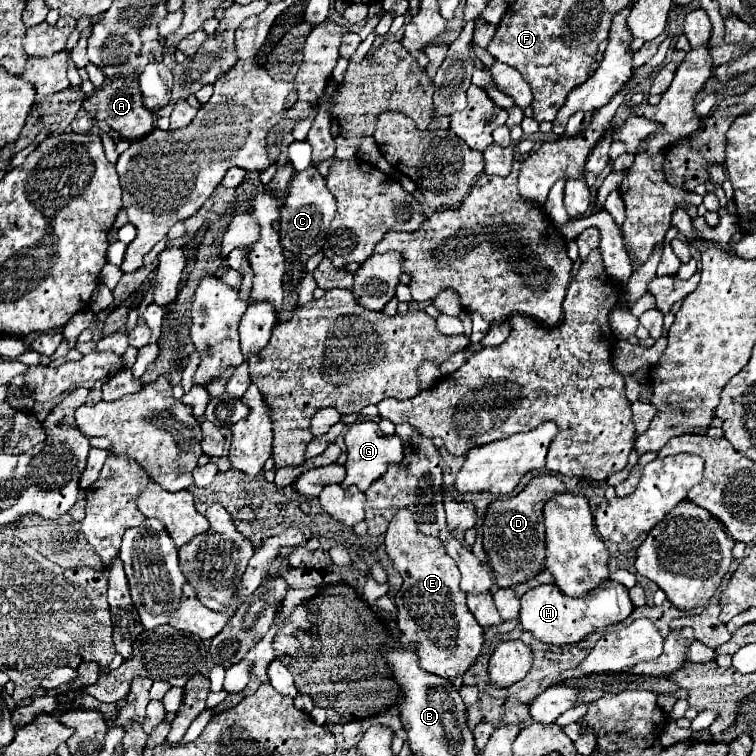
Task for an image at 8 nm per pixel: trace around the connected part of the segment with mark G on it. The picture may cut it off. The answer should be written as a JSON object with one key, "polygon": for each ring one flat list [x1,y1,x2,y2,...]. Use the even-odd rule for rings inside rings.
{"polygon":[[372,420,352,424,352,426,348,428,344,440,346,440,346,456,348,456,348,458,346,458,346,464,344,464,344,468,346,468,346,478,344,478,344,482,340,484,342,488,358,486,360,490,368,490,368,486,386,472,388,464,400,464,400,462,402,462,402,456,404,456,404,454,402,454,402,452,404,452,402,440,400,440,396,434,394,434,394,436,382,434,380,426,378,426,376,422,372,422]]}

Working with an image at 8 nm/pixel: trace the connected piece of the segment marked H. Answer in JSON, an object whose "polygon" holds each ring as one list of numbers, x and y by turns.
{"polygon":[[608,580,606,586,600,586,582,598,570,598,562,594,554,584,540,584,528,590,520,598,520,602,522,602,522,608,520,608,522,628,530,632,536,640,548,642,548,644,576,644,594,630,604,630,608,626,614,626,626,620,634,610,628,590,622,584,612,580]]}

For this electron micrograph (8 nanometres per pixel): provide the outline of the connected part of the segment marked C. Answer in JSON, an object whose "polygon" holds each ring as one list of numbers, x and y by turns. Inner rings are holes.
{"polygon":[[308,166,302,172,296,172,288,186,288,196,282,206,282,222,280,222,280,244,282,248,294,254,314,256,322,250,324,236,328,234,328,226,336,216,336,200,326,186,326,180,314,166]]}

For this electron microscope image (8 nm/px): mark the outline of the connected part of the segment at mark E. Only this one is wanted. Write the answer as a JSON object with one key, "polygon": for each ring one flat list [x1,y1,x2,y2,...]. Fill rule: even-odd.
{"polygon":[[400,510,388,530,386,530,386,554,390,556,394,568,400,572,404,578,400,590,394,596,396,608,398,608,398,630,400,630,400,642,404,646,416,644,416,654,418,654,418,664,422,670,454,680,456,676,464,676,466,670,476,662,484,638,482,638,482,628,476,622,476,618,468,612,466,606,466,594,460,590,460,570,456,568,454,560,444,552,444,544,436,536,420,536,416,530,416,522,408,510]]}

